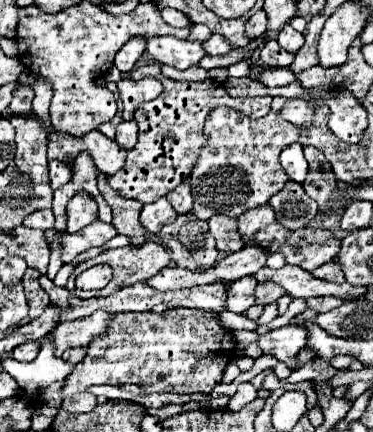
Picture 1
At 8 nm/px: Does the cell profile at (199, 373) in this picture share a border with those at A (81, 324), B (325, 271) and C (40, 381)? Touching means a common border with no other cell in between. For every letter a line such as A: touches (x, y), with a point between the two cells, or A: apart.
A: touches (101, 333)
B: apart
C: touches (70, 373)

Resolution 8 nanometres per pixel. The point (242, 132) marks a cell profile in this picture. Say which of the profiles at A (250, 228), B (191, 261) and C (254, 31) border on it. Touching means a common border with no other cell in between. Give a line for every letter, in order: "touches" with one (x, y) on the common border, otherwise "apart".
A: touches (251, 208)
B: touches (198, 217)
C: apart

